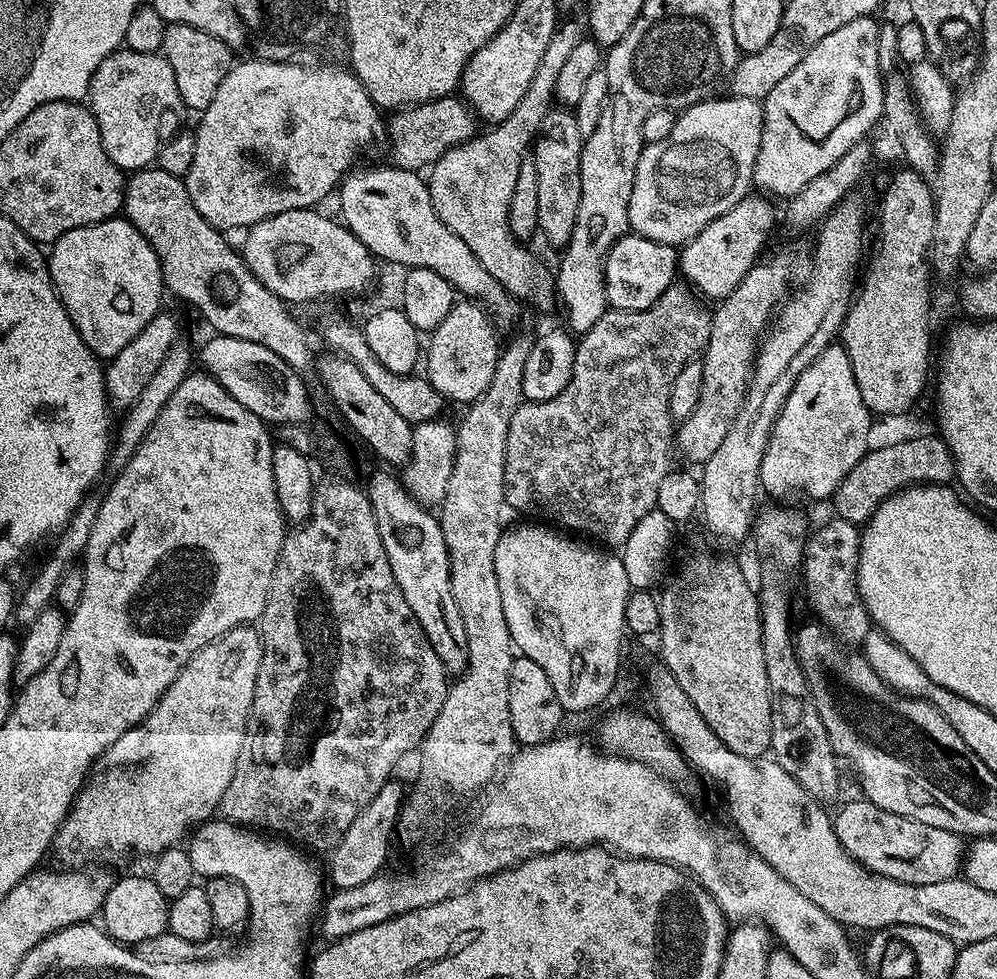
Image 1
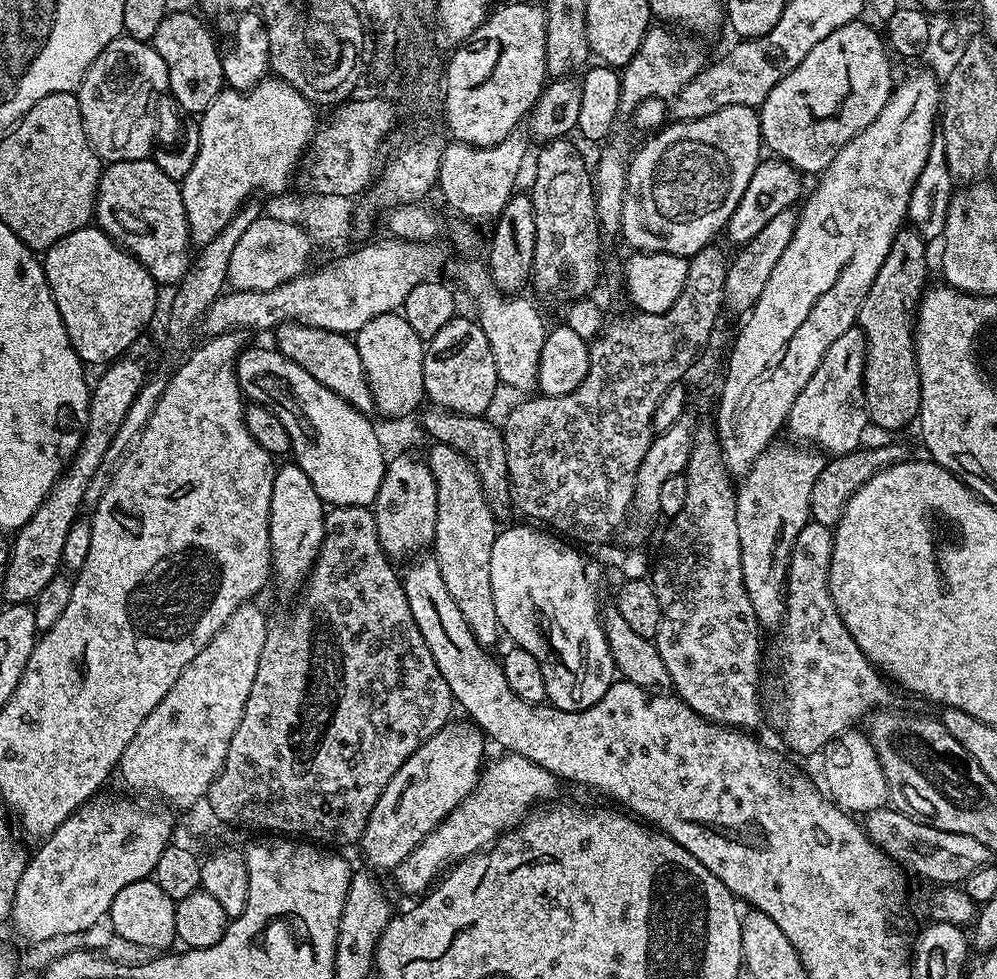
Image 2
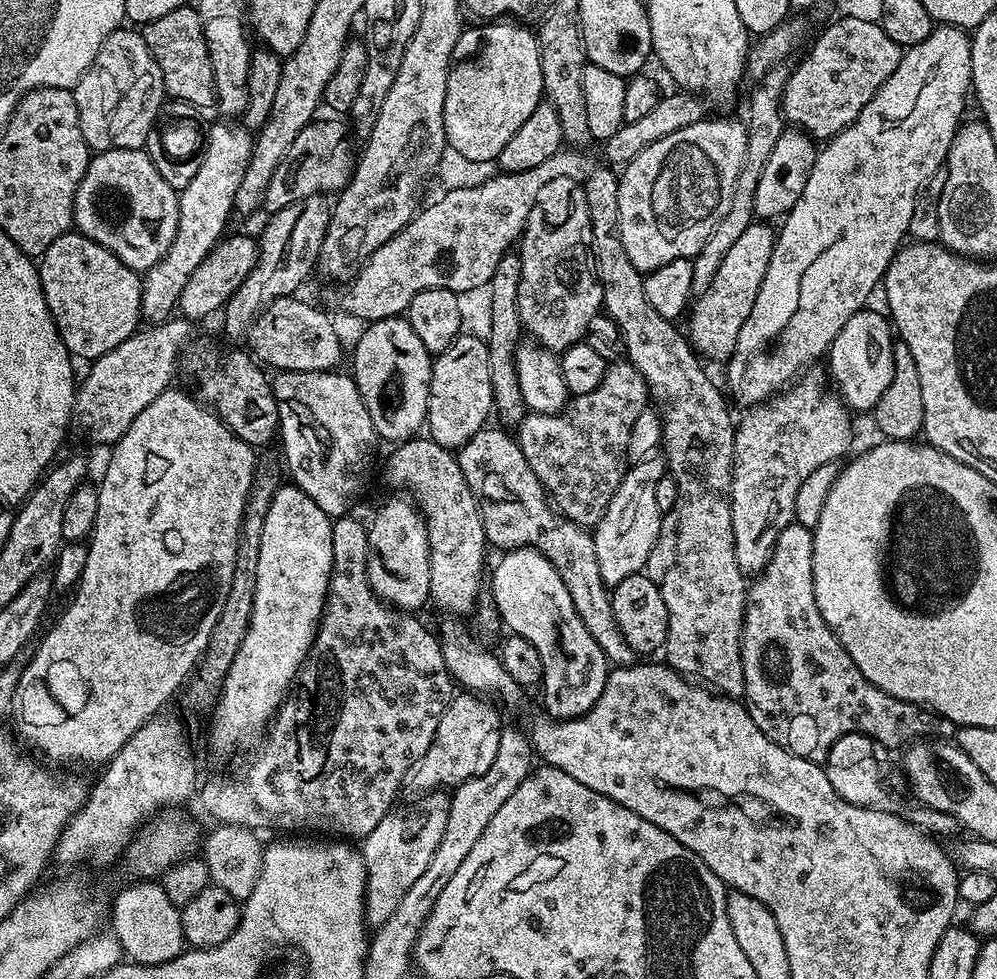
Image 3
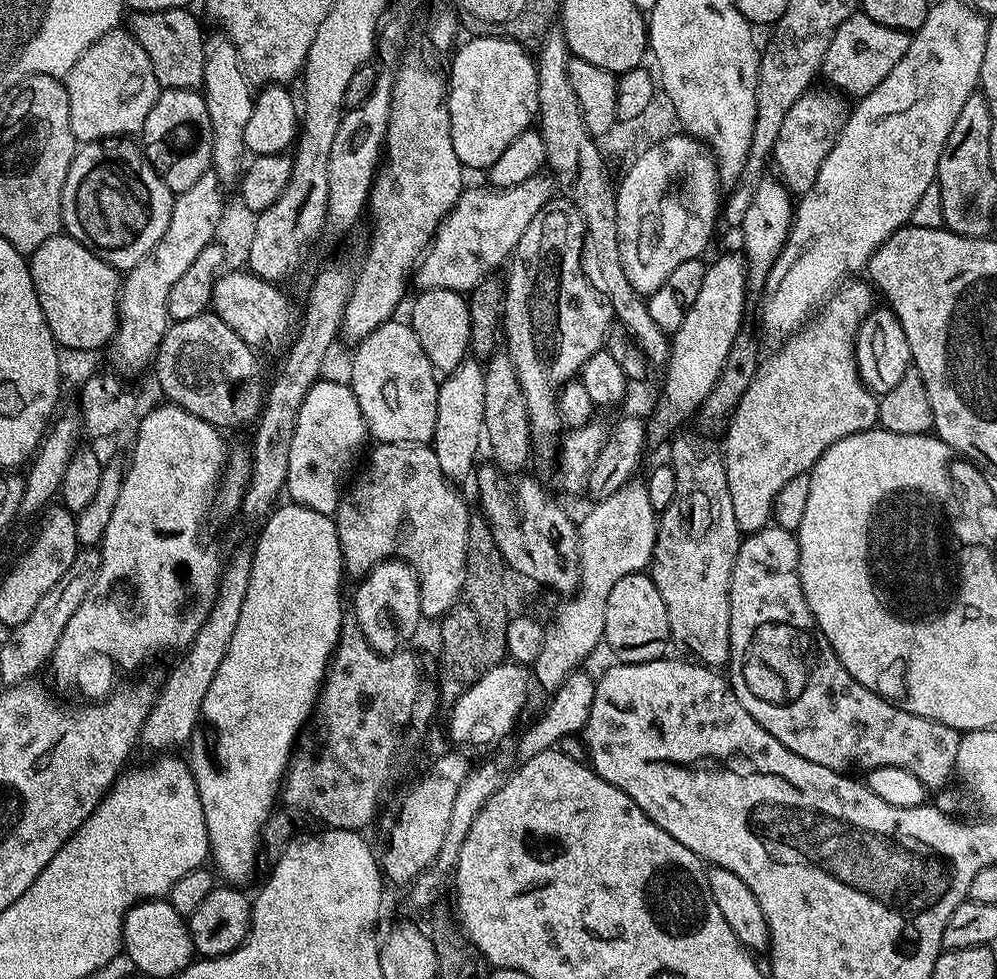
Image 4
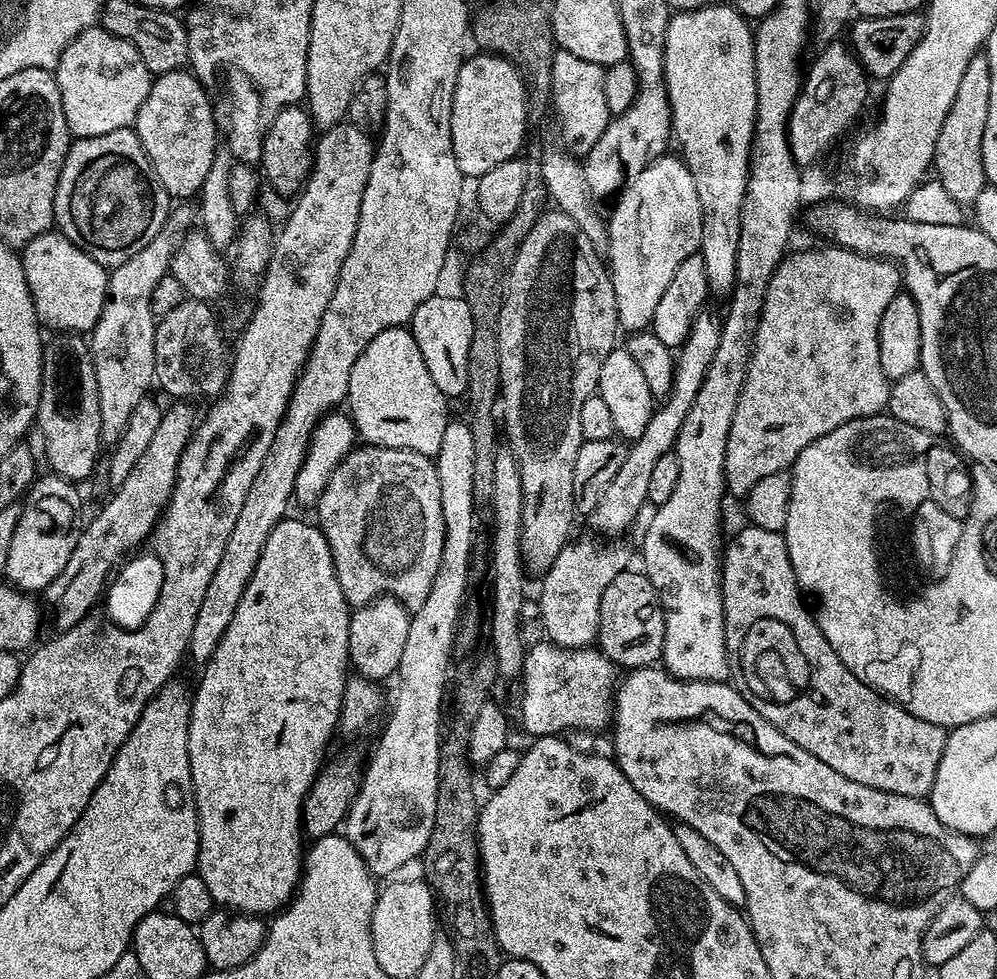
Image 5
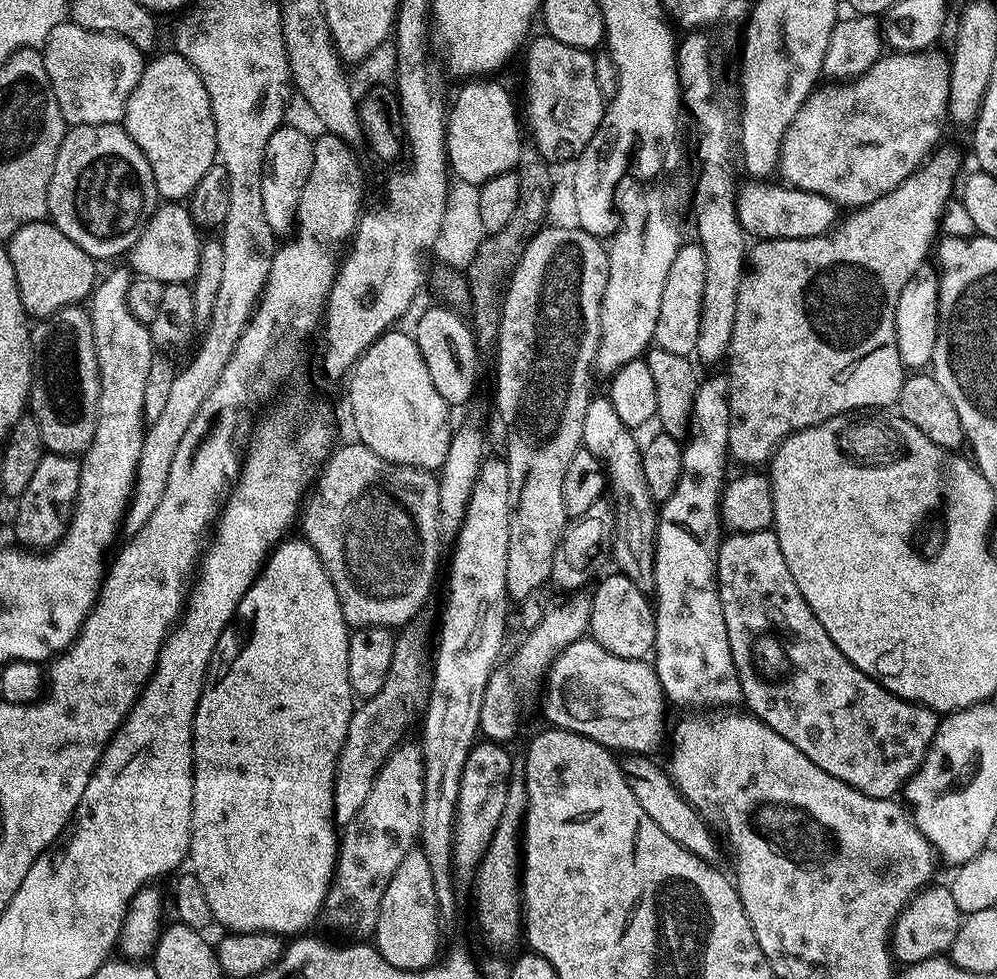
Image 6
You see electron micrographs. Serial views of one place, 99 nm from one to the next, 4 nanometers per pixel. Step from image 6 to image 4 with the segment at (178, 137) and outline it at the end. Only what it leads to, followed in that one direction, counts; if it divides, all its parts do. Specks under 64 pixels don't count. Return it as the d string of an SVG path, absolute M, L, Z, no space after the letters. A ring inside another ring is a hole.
M166 88L160 93L160 97L154 102L150 114L146 118L142 129L143 143L160 144L175 128L189 128L192 131L192 145L181 154L177 160L168 164L168 169L163 169L164 185L173 194L179 194L190 190L198 178L202 178L212 166L212 143L214 134L210 126L210 114L206 110L206 102L203 95L194 88Z

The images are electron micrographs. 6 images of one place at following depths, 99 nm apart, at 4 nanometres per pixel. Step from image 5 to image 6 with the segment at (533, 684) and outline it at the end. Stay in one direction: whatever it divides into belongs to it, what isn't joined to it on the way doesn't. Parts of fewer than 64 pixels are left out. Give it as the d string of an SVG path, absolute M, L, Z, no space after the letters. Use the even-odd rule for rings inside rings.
M594 639L576 640L570 646L566 646L566 650L559 652L549 666L547 677L542 685L543 696L544 716L551 727L582 734L613 753L652 754L663 740L665 743L666 697L658 682L655 667L647 659L618 658L618 654L610 654L610 650L598 646L598 642Z

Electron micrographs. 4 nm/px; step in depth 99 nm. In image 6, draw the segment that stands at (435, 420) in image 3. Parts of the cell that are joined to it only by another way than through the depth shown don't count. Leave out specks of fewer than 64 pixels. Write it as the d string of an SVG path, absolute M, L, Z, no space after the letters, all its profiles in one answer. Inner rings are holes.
M408 743L397 744L392 755L382 766L382 770L374 778L374 786L370 794L366 794L366 802L362 802L362 810L354 814L350 823L343 825L342 835L338 840L336 874L332 877L332 885L328 888L328 896L324 900L318 920L330 931L345 936L343 939L348 942L368 942L375 937L382 894L386 894L386 886L390 886L390 878L394 878L394 870L398 870L402 858L406 858L406 854L417 847L420 839L424 793L424 749L419 743Z

